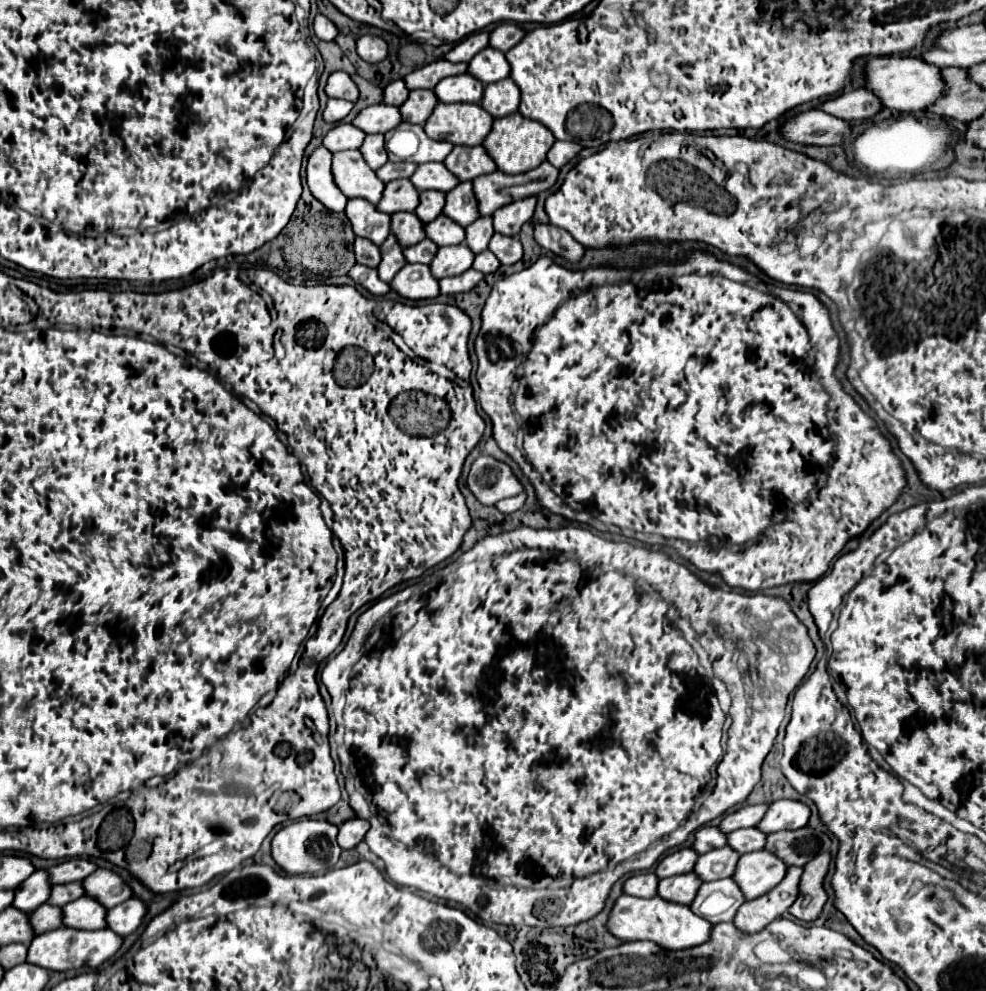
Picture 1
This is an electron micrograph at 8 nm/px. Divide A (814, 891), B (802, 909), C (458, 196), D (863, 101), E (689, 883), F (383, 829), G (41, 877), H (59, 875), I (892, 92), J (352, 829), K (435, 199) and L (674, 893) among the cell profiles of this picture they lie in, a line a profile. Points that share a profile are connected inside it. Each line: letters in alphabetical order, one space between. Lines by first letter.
A B
C
D
E L
F
G
H
I
J
K

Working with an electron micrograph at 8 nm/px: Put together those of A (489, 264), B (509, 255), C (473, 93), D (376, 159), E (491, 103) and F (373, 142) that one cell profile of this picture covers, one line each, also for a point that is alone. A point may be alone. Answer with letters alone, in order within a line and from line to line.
A
B
C
D F
E

